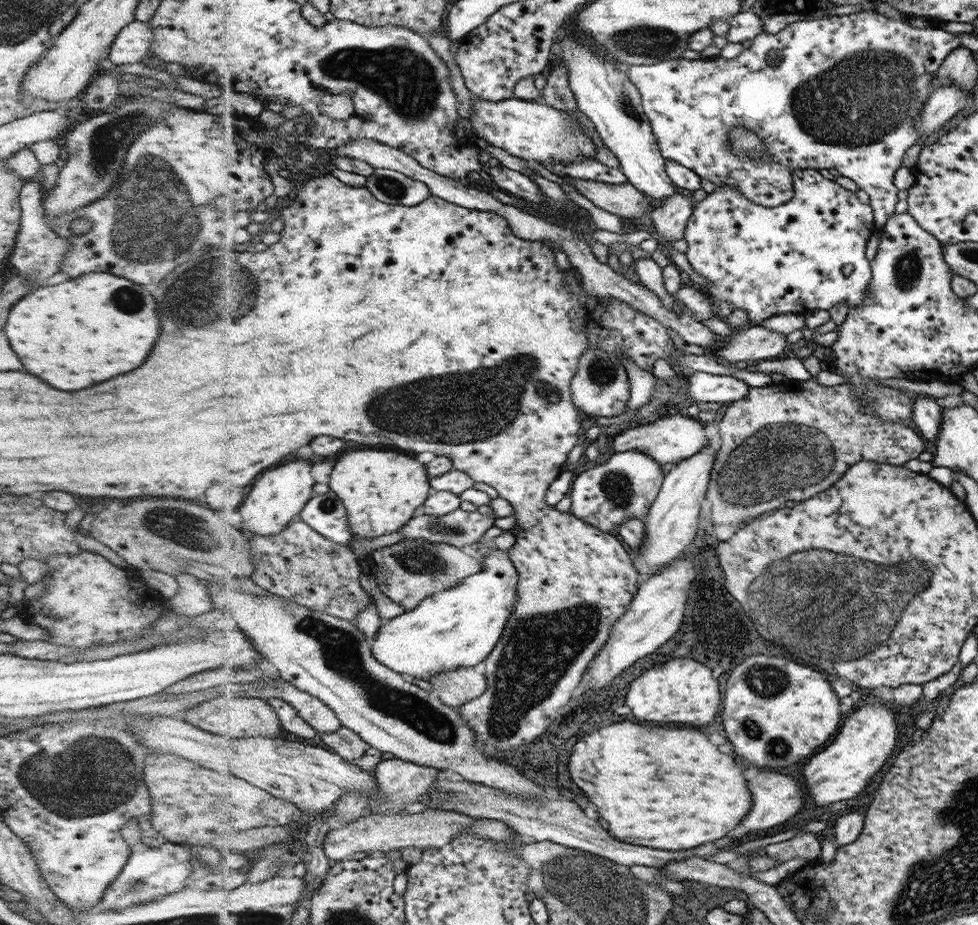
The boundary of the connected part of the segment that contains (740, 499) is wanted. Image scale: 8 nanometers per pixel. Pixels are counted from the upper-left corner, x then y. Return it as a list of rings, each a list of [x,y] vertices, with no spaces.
[[[812,379],[750,388],[742,400],[730,403],[718,423],[718,430],[722,445],[717,450],[707,498],[712,503],[712,524],[728,523],[735,528],[740,521],[754,519],[766,510],[784,507],[788,500],[798,502],[821,494],[858,462],[870,460],[900,466],[924,452],[924,442],[912,428],[906,424],[902,426],[902,420],[887,424],[874,413],[867,413],[857,392],[848,384],[820,386]]]

